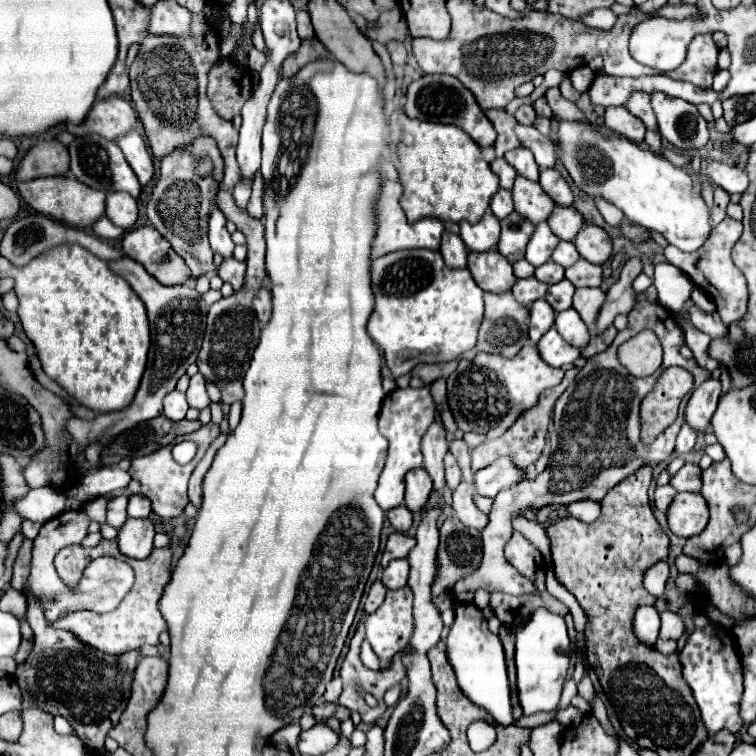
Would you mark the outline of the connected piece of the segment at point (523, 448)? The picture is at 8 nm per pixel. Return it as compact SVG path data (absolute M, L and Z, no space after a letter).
M570 369L566 371L564 379L560 381L560 385L552 387L552 389L546 389L542 395L540 395L540 401L538 405L534 405L532 409L526 409L518 419L516 419L516 425L512 425L510 429L506 429L504 435L500 435L498 439L488 439L484 441L482 445L478 445L474 451L472 451L472 471L478 471L482 467L488 467L490 463L494 463L498 457L506 455L512 459L512 463L518 467L518 469L528 469L532 463L536 463L536 459L540 457L544 445L546 445L546 429L548 429L548 423L550 423L550 415L552 415L552 409L554 409L554 403L558 401L558 397L564 393L564 389L570 385L570 381L576 377L578 369Z

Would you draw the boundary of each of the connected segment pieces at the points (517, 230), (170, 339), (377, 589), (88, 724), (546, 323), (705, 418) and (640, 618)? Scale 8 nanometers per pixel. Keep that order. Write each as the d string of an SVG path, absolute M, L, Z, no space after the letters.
M510 213L508 217L502 219L502 235L498 241L498 251L510 261L518 261L524 257L526 245L534 233L534 225L520 217L520 213Z
M130 257L110 261L110 267L120 273L136 291L136 295L144 301L148 309L148 319L150 319L150 333L152 333L152 347L148 353L148 365L144 371L144 377L140 381L140 387L132 399L132 403L122 409L122 411L112 411L112 413L100 413L94 421L82 421L82 419L68 419L66 429L72 433L72 437L80 443L80 449L84 451L86 443L90 439L102 437L102 443L108 443L112 437L116 437L120 431L126 431L142 421L148 421L162 415L162 399L166 393L170 393L176 387L176 381L186 373L188 365L192 365L198 357L198 351L202 347L202 333L204 333L204 323L206 323L206 313L208 307L202 301L200 293L190 287L190 285L176 285L176 287L166 287L158 283L140 263L136 263Z
M374 581L374 583L372 583L370 593L368 593L368 599L366 599L366 605L364 605L366 613L374 613L374 611L382 605L382 601L384 601L384 597L386 597L386 591L388 591L388 589L382 585L382 581Z
M24 539L12 571L10 585L28 597L28 623L36 635L32 653L24 663L16 667L16 681L22 689L24 705L38 705L52 715L76 717L76 735L92 751L104 749L104 739L118 723L118 717L124 713L132 675L140 657L140 651L128 651L120 657L106 655L82 645L72 633L64 629L54 629L44 621L42 601L28 591L28 577L32 567L32 541Z
M538 299L530 305L530 341L538 343L540 337L554 325L554 309L544 301Z
M708 379L704 381L690 397L686 411L684 411L684 421L696 431L696 433L706 433L712 421L712 415L718 407L718 397L720 397L720 381L718 379Z
M640 607L634 615L634 633L642 643L654 645L658 639L660 617L656 607Z

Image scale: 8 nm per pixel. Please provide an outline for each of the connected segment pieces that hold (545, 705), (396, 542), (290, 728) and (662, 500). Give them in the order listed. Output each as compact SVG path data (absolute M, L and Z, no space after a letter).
M540 607L524 625L516 627L516 669L518 669L518 697L524 715L538 711L554 711L560 703L562 685L570 667L570 637L564 617Z
M392 533L388 537L386 551L382 555L382 567L386 567L392 559L404 559L414 545L416 545L414 535L410 535L410 533Z
M298 723L286 725L286 727L278 729L278 731L272 735L272 743L278 745L278 747L288 747L288 749L294 749L294 751L296 751L296 741L298 741L300 731L302 731L302 729L300 729Z
M670 483L664 485L664 487L656 487L656 491L654 491L654 505L656 505L656 509L666 513L670 503L674 501L674 495L676 495L676 491L672 489Z

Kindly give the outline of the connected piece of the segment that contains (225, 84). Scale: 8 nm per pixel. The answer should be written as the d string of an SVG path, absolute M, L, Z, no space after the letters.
M228 59L218 61L208 73L208 98L215 111L224 119L232 119L234 115L238 115L250 93L250 71L244 67L240 69Z

